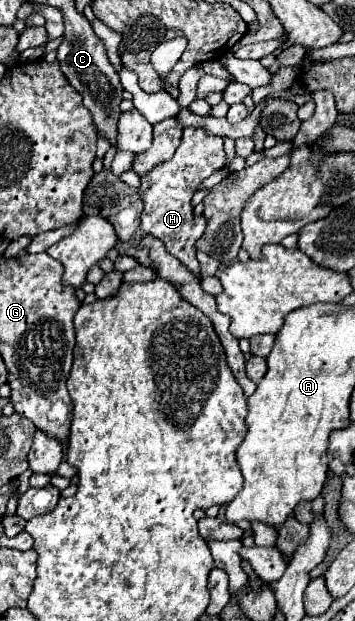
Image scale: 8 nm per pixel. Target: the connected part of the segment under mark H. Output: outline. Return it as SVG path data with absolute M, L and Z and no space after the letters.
M202 127L184 128L182 143L176 149L176 153L172 155L172 159L156 165L152 171L148 171L146 175L140 177L138 195L144 203L142 215L140 215L140 227L134 233L134 239L130 239L126 243L122 239L118 239L114 249L120 255L130 255L140 265L156 271L156 265L150 259L148 249L140 247L142 239L146 235L152 235L152 237L160 239L164 243L166 251L170 255L174 255L194 277L200 277L200 263L196 259L196 241L202 237L206 223L202 217L194 215L194 207L190 201L192 201L192 195L198 191L200 183L206 177L210 177L214 171L220 171L226 165L226 153L224 153L222 143L224 143L222 137L216 137Z

